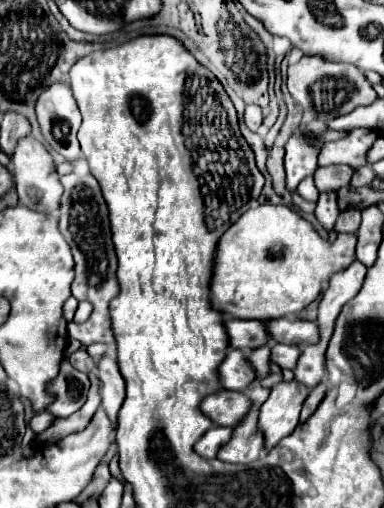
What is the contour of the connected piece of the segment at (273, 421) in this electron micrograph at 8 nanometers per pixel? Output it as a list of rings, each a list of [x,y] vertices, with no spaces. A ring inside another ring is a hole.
[[[279,382],[271,388],[269,398],[261,404],[259,426],[265,434],[265,450],[271,450],[281,438],[289,436],[299,424],[299,412],[309,394],[301,382]]]

